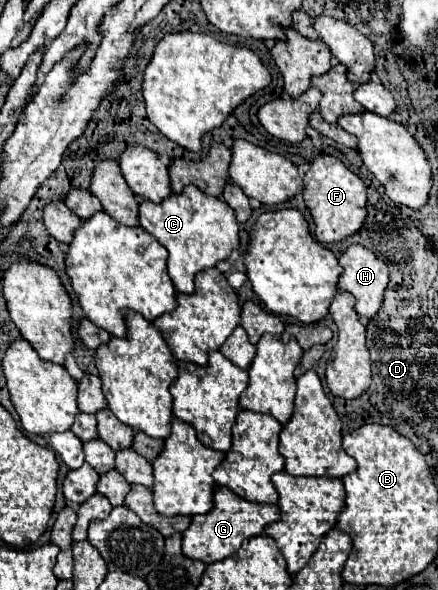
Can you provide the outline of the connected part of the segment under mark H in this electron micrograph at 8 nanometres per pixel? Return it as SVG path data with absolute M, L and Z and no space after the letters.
M359 244L341 252L339 264L343 266L339 290L351 292L357 298L355 310L359 316L373 318L383 304L383 292L389 284L387 264Z

